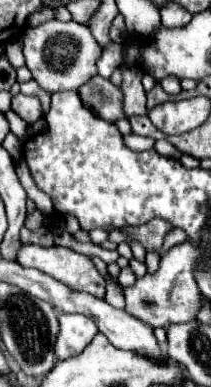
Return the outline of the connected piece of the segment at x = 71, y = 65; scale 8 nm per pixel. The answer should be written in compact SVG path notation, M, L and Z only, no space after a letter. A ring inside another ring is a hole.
M47 20L37 28L27 28L23 32L23 54L33 78L45 90L79 90L79 86L83 86L93 74L97 74L95 62L101 54L101 46L93 38L91 30L83 24Z

